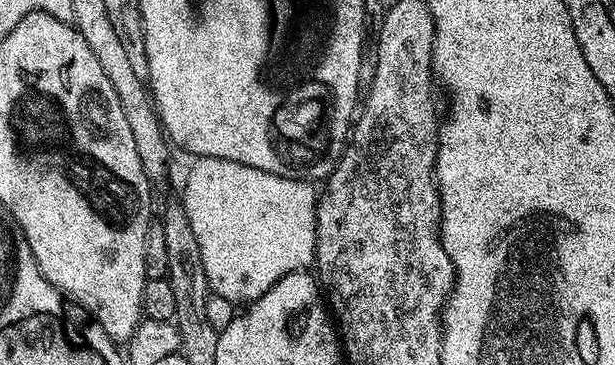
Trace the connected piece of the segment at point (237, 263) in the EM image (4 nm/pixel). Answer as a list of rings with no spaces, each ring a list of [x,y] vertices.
[[[229,155],[223,157],[202,157],[199,156],[194,166],[186,173],[186,186],[182,189],[180,204],[183,211],[188,215],[192,235],[196,235],[196,247],[200,247],[200,259],[204,263],[204,275],[208,275],[210,292],[216,295],[224,295],[224,299],[235,303],[249,303],[260,299],[260,295],[267,293],[281,277],[287,277],[290,273],[296,273],[313,266],[316,261],[316,250],[318,247],[318,203],[319,194],[314,194],[315,186],[309,181],[297,177],[281,177],[268,171],[260,171],[256,167],[248,167],[236,163]]]

